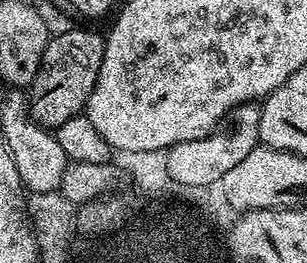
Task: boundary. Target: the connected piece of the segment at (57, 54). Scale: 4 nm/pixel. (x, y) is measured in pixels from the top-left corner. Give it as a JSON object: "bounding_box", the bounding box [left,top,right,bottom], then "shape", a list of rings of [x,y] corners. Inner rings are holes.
{"bounding_box":[27,27,105,129],"shape":[[[73,27],[70,31],[61,31],[50,38],[47,49],[43,53],[43,61],[39,65],[39,73],[35,73],[32,83],[27,88],[29,113],[34,123],[46,129],[63,126],[71,117],[82,114],[91,97],[91,89],[95,89],[95,81],[99,77],[99,69],[103,65],[105,52],[105,35],[97,31],[84,31],[81,27]]]}

